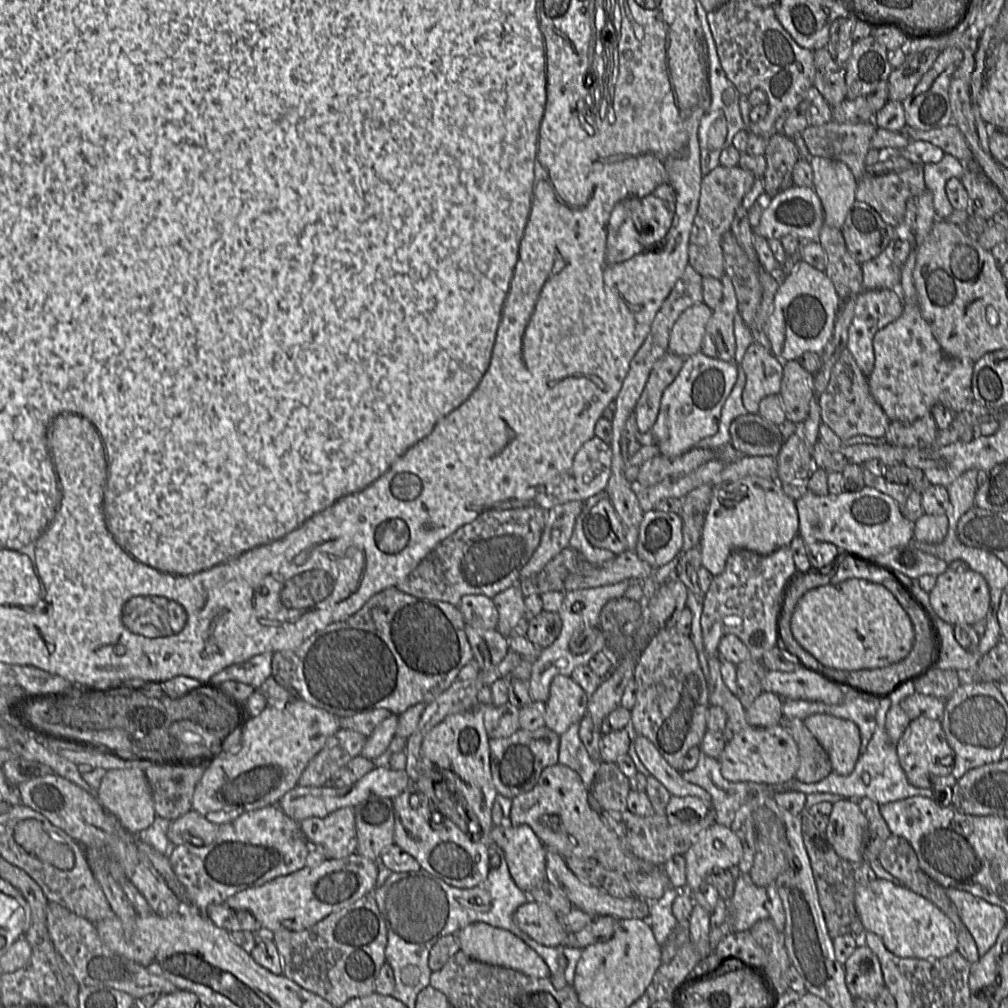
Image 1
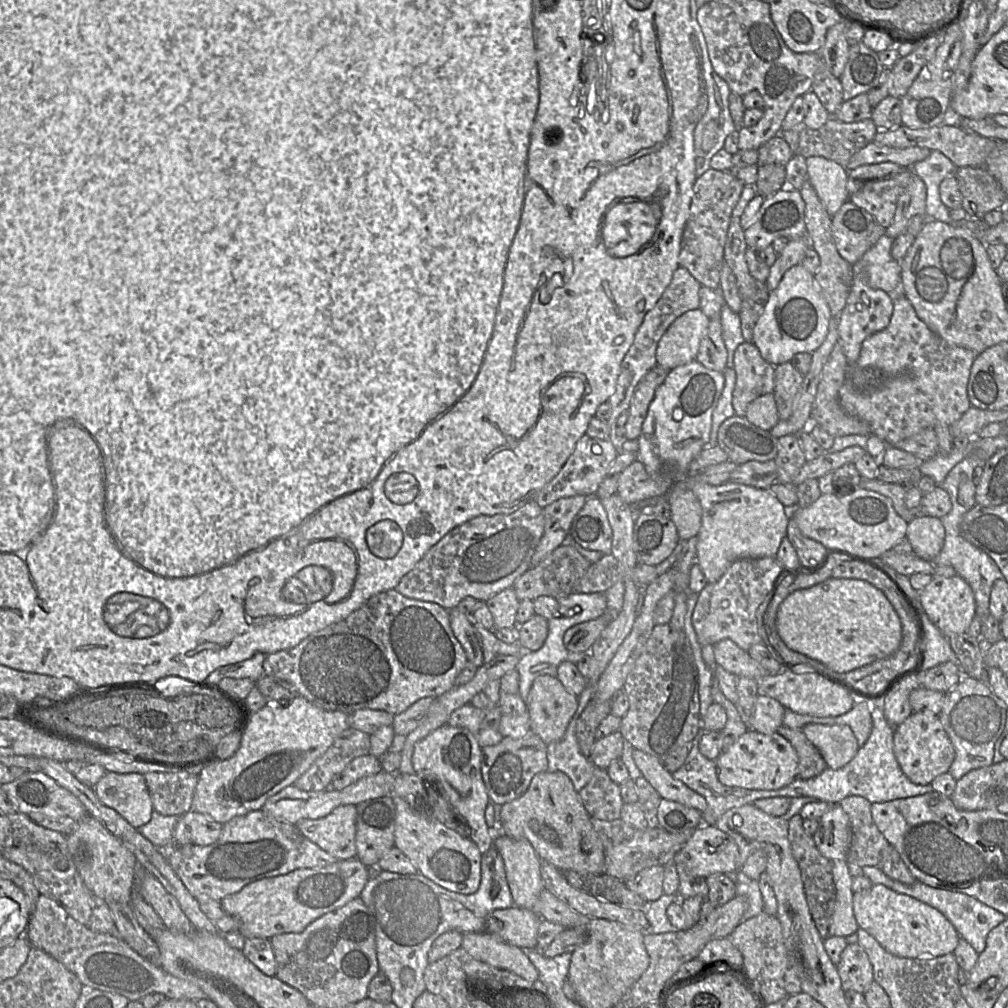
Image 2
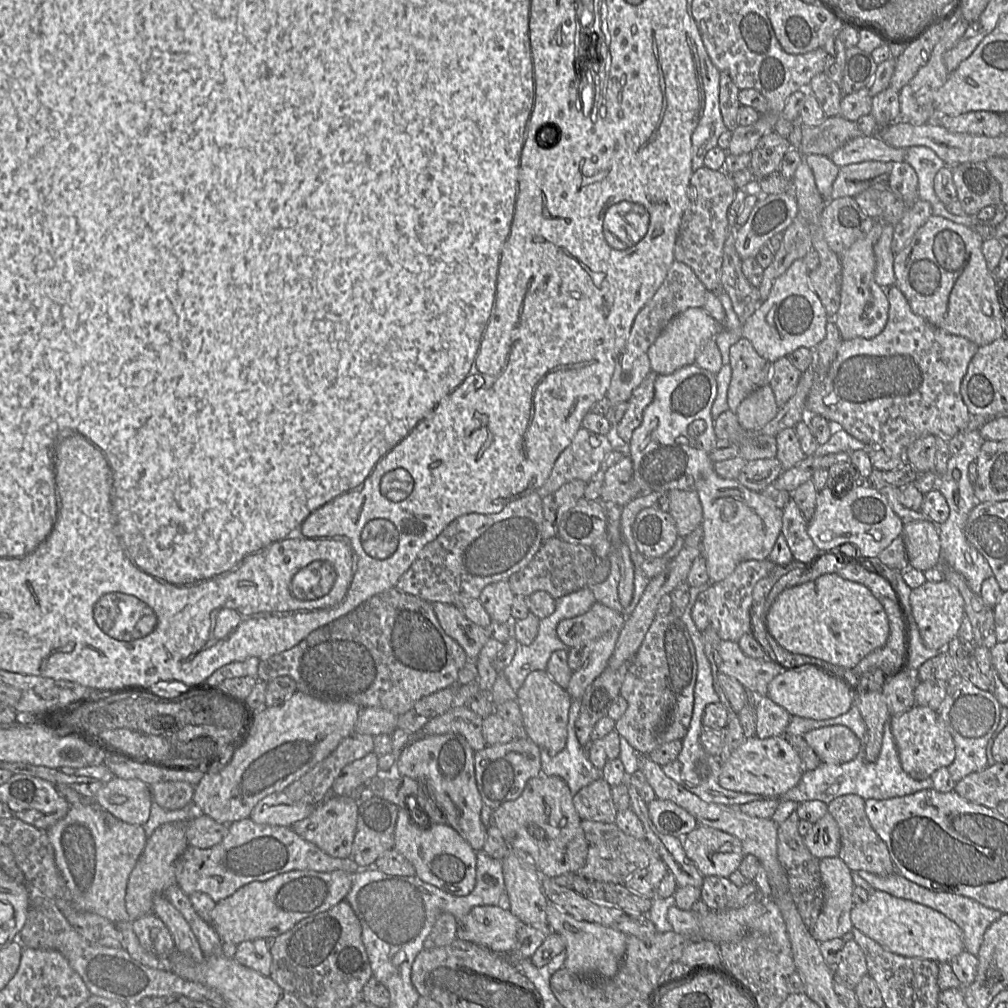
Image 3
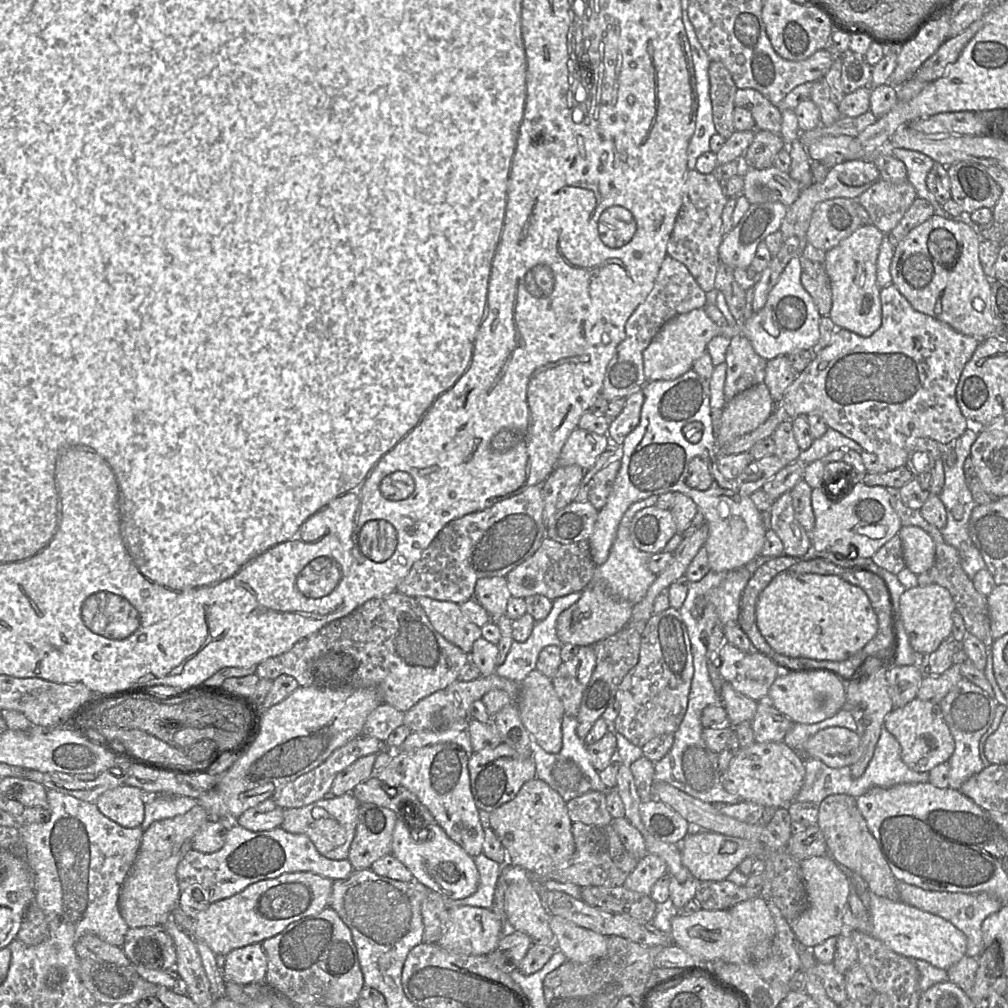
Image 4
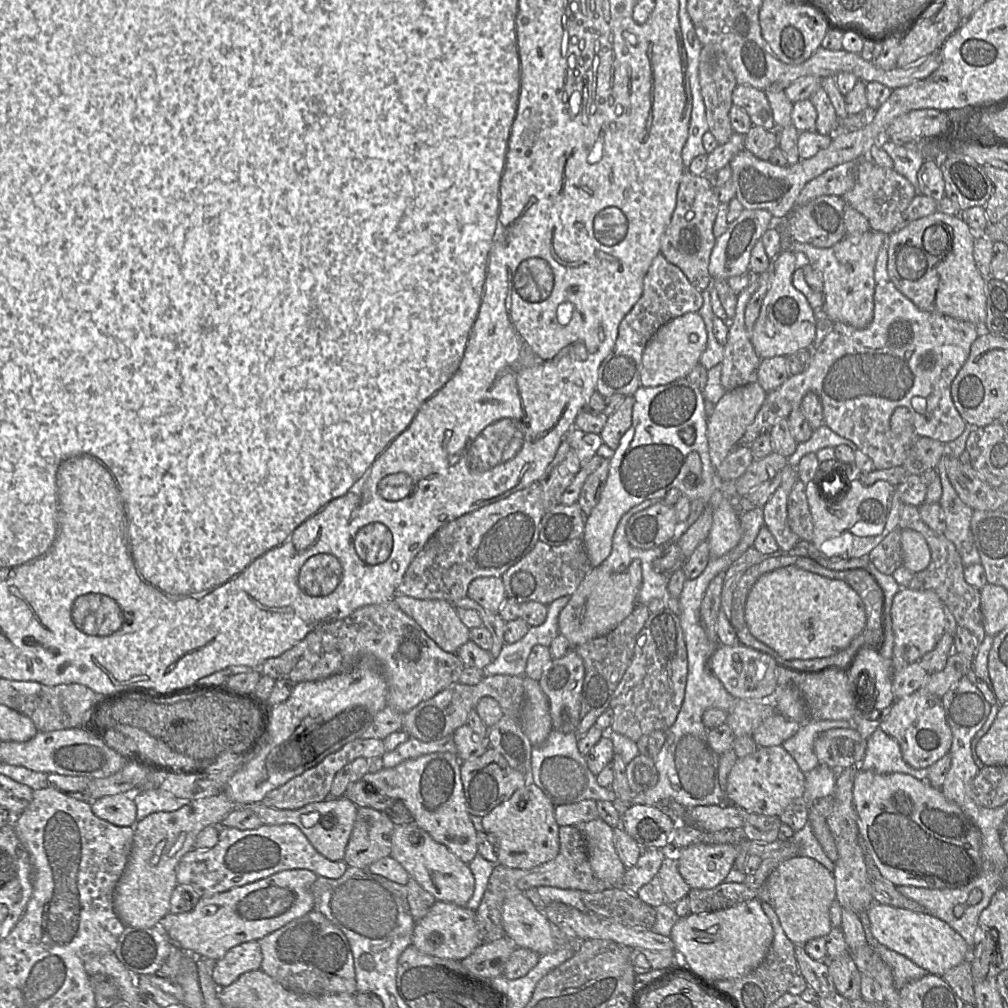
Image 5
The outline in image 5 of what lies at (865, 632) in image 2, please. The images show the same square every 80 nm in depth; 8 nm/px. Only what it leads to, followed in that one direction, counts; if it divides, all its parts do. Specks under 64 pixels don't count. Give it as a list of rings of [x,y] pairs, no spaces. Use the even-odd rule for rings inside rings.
[[[791,565],[765,573],[756,581],[746,599],[745,621],[751,634],[781,658],[807,660],[846,649],[865,629],[867,617],[862,599],[847,583]]]

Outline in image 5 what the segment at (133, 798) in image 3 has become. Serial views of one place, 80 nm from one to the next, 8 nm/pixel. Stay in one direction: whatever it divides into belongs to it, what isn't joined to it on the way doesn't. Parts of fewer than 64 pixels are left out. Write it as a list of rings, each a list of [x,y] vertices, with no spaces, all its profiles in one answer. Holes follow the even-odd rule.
[[[131,792],[102,797],[91,804],[91,809],[94,815],[116,826],[130,827],[138,823]]]

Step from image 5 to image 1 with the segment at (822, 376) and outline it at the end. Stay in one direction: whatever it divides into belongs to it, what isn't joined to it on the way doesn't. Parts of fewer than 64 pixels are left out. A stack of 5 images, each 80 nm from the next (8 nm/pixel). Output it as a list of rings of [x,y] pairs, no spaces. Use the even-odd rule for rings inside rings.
[[[904,304],[900,317],[877,331],[872,343],[875,363],[872,372],[867,377],[869,389],[890,421],[911,423],[931,413],[932,407],[938,403],[956,415],[974,402],[972,374],[975,362],[946,354],[935,339],[930,326],[922,317],[918,305]]]

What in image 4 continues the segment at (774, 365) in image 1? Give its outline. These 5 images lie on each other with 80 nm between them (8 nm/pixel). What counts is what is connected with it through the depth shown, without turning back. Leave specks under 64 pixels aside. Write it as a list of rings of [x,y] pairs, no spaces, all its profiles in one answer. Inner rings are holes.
[[[736,335],[731,338],[726,351],[726,402],[737,394],[764,382],[767,361],[759,356],[748,338]]]

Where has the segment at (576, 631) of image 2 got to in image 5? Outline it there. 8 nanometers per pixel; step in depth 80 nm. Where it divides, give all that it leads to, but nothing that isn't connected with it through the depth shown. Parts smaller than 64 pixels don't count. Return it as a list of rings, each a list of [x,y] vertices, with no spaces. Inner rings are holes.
[[[638,559],[633,560],[621,573],[593,567],[561,610],[558,617],[559,634],[576,646],[608,634],[633,611],[638,603],[641,585],[642,568]]]

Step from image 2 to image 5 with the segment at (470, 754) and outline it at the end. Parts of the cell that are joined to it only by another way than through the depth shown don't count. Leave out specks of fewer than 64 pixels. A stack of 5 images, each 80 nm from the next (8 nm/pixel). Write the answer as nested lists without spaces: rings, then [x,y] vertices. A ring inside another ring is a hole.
[[[435,752],[407,759],[392,768],[367,772],[361,780],[372,784],[375,792],[400,800],[420,829],[445,845],[462,862],[469,864],[478,853],[477,831],[467,810],[461,764],[456,753]]]

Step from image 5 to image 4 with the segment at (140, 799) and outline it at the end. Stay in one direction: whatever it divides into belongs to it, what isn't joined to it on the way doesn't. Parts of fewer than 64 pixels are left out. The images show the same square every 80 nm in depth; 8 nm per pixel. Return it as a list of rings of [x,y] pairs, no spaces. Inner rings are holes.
[[[146,794],[144,820],[140,827],[145,831],[153,822],[185,814],[197,805],[197,799],[187,796]]]

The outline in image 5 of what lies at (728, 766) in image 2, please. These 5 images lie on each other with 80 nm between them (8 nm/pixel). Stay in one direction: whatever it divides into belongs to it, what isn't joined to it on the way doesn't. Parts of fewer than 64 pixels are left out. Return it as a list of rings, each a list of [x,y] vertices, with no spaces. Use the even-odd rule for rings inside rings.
[[[782,745],[757,747],[753,753],[737,758],[728,774],[725,793],[731,804],[748,813],[780,816],[792,804],[802,802],[804,784],[805,773]]]

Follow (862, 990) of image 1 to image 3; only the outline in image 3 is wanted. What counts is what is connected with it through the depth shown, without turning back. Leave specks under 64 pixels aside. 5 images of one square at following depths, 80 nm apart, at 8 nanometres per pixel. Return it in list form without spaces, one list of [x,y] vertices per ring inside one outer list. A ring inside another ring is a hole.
[[[854,940],[844,943],[835,974],[842,983],[850,988],[855,988],[861,979],[868,974],[865,955]]]

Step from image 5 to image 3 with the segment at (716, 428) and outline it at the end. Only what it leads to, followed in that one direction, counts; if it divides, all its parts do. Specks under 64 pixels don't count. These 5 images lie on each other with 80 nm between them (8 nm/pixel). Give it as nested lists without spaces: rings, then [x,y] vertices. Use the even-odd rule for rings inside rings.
[[[766,385],[748,395],[735,414],[743,428],[759,431],[777,415],[778,409],[773,390]]]

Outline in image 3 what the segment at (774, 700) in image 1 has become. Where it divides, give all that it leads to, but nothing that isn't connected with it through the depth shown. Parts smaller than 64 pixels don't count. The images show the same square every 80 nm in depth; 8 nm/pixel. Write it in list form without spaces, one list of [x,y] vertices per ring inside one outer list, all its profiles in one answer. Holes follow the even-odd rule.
[[[760,696],[756,702],[756,736],[765,739],[783,736],[791,715],[768,696]]]

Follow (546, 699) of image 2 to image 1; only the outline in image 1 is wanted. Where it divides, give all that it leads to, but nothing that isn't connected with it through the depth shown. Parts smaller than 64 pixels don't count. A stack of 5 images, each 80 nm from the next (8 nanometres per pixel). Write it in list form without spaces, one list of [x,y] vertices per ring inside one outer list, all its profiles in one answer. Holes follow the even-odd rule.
[[[555,676],[545,702],[544,726],[562,735],[587,714],[588,695],[570,677]]]

